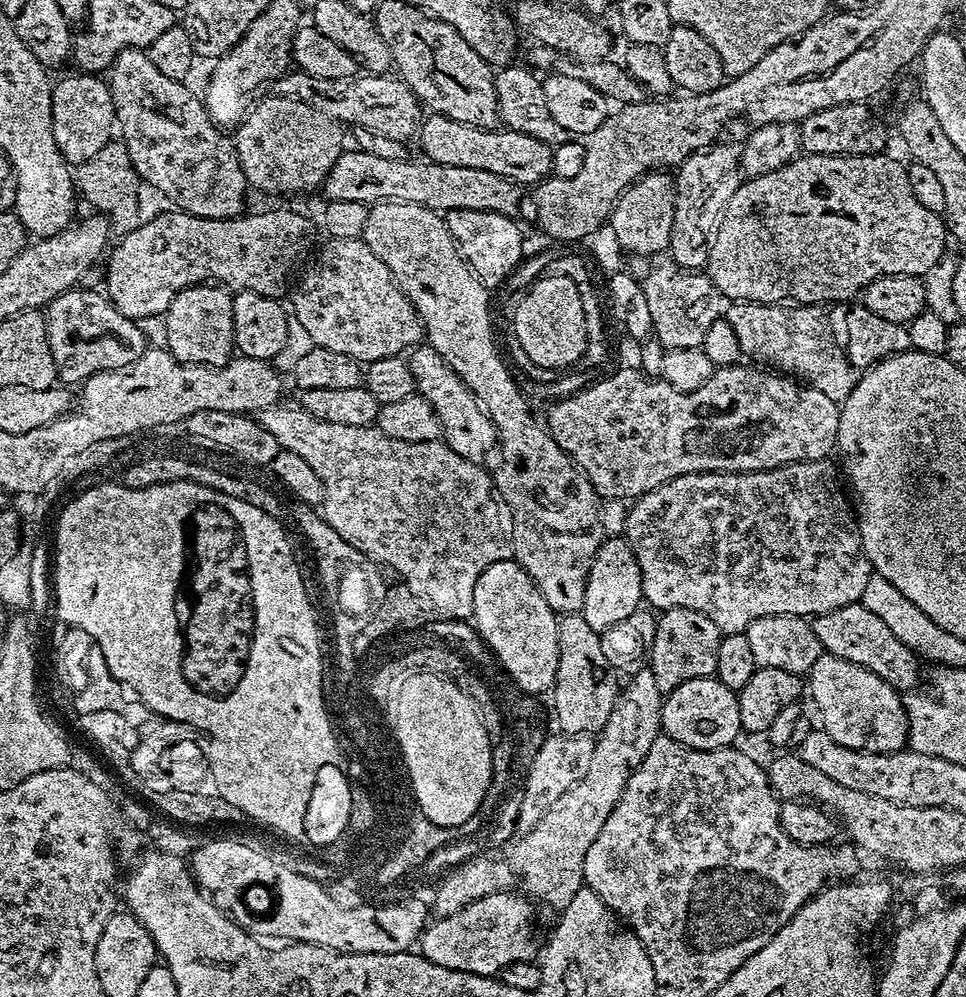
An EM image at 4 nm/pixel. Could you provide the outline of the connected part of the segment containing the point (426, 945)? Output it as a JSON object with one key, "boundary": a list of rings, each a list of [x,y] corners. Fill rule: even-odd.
{"boundary":[[[497,890],[481,900],[472,900],[465,908],[425,927],[418,941],[419,955],[438,966],[446,966],[446,970],[499,977],[512,964],[534,957],[536,936],[532,933],[531,907],[523,895],[511,896],[508,890]]]}

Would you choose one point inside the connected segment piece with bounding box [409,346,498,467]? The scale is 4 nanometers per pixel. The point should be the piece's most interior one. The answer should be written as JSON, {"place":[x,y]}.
{"place":[467,429]}

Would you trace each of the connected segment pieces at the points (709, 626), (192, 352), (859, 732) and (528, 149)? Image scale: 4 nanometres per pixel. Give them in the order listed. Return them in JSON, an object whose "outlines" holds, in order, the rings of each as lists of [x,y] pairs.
{"outlines":[[[[689,608],[667,609],[657,619],[656,637],[650,657],[650,667],[661,693],[668,694],[679,684],[687,685],[689,682],[700,682],[705,678],[715,677],[721,641],[720,627],[706,613],[695,612]]],[[[205,282],[197,287],[185,289],[180,293],[178,297],[178,309],[180,308],[180,313],[176,316],[176,329],[172,332],[172,345],[170,345],[170,351],[172,355],[180,360],[182,363],[186,364],[205,364],[205,365],[213,365],[213,366],[223,366],[229,363],[233,359],[234,353],[232,351],[237,351],[238,348],[238,304],[236,308],[236,304],[232,301],[232,296],[227,287],[224,286],[215,286],[216,288],[211,288],[211,283]]],[[[827,654],[816,661],[810,679],[813,690],[820,695],[823,727],[840,744],[866,752],[899,752],[905,747],[906,708],[900,705],[897,689],[885,680],[862,666]]],[[[453,116],[427,117],[429,161],[446,166],[470,166],[476,170],[490,170],[516,180],[517,183],[536,186],[553,175],[553,145],[539,140],[526,131],[507,132],[503,126],[479,128],[466,122],[458,122]]]]}

